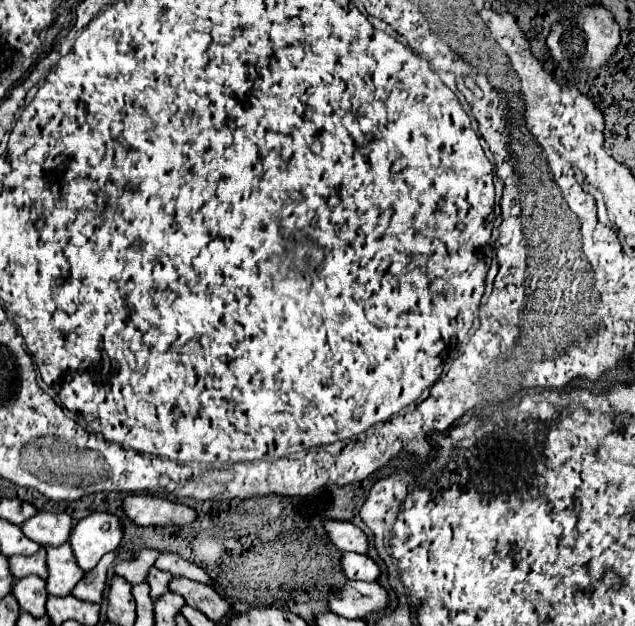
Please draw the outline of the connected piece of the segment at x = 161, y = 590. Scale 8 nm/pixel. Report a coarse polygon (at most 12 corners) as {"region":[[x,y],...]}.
{"region":[[157,568],[149,572],[151,598],[169,592],[171,574]]}

